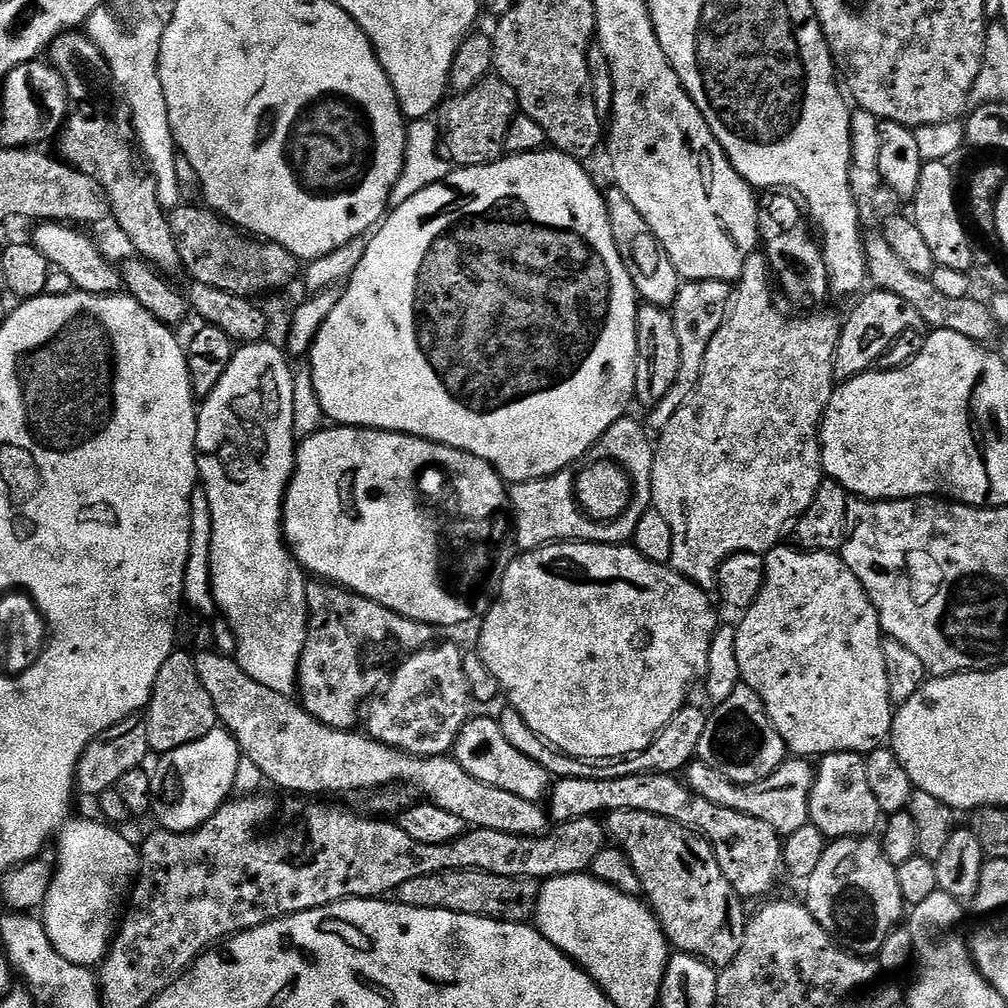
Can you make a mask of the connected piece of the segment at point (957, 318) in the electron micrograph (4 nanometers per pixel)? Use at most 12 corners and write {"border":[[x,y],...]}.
{"border":[[883,234],[865,235],[867,279],[914,306],[932,330],[984,346],[997,339],[992,309],[946,298],[914,274]]}

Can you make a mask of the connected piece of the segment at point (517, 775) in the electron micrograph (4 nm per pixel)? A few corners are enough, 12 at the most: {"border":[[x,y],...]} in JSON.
{"border":[[473,715],[454,759],[478,782],[543,801],[550,777],[499,719]]}

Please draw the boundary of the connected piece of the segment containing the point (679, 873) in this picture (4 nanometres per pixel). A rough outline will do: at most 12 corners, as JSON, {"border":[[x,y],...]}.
{"border":[[642,810],[607,813],[676,952],[717,970],[746,904],[701,836]]}

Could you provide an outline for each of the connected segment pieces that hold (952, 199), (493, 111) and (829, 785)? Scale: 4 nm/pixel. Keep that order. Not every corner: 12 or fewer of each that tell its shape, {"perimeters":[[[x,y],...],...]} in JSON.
{"perimeters":[[[940,158],[925,163],[914,219],[937,264],[971,273],[974,247]],[[514,90],[487,104],[452,98],[442,124],[446,156],[469,168],[505,155],[518,114]],[[859,752],[819,761],[808,819],[829,840],[882,824]]]}

